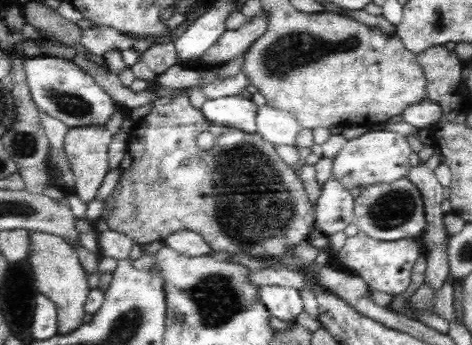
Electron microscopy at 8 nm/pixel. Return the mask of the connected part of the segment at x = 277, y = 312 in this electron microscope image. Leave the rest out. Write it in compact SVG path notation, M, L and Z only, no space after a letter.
M277 285L261 286L261 300L267 305L272 317L281 321L293 321L303 311L301 296L295 288L281 287Z

